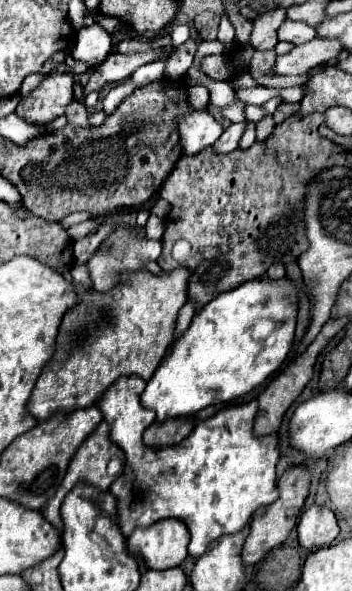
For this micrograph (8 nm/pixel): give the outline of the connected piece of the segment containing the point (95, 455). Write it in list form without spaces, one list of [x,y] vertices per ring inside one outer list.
[[[102,422],[102,424],[98,426],[98,430],[94,430],[94,434],[92,434],[90,438],[86,438],[86,442],[78,448],[78,452],[74,454],[74,458],[72,458],[72,462],[70,462],[70,466],[68,466],[68,472],[66,472],[66,478],[64,478],[62,486],[58,488],[58,492],[54,494],[54,498],[52,498],[52,500],[46,504],[46,508],[42,510],[42,516],[44,516],[56,530],[60,530],[60,534],[64,532],[62,518],[60,518],[60,506],[62,506],[66,494],[68,494],[76,484],[90,484],[90,486],[98,488],[100,492],[106,492],[106,490],[110,488],[110,484],[114,482],[114,478],[110,478],[110,476],[106,474],[106,466],[108,466],[108,462],[110,462],[112,458],[124,458],[124,456],[122,456],[122,450],[110,442],[110,438],[108,438],[108,424]]]

